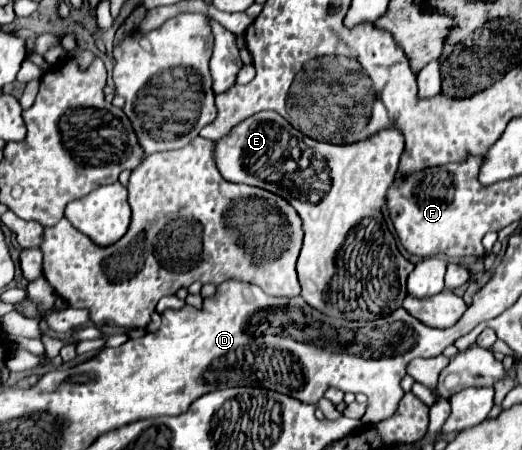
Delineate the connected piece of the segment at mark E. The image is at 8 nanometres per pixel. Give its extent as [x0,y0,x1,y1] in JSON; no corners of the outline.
[215,111,413,321]

